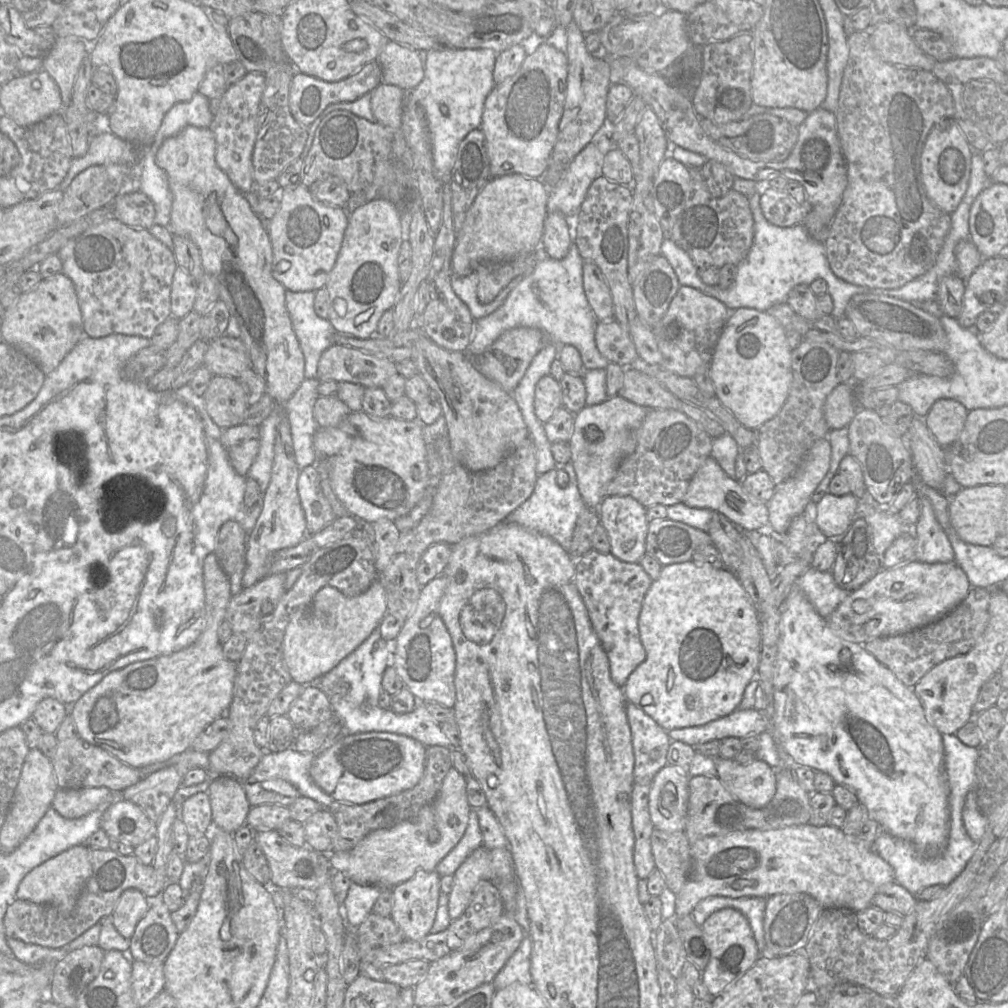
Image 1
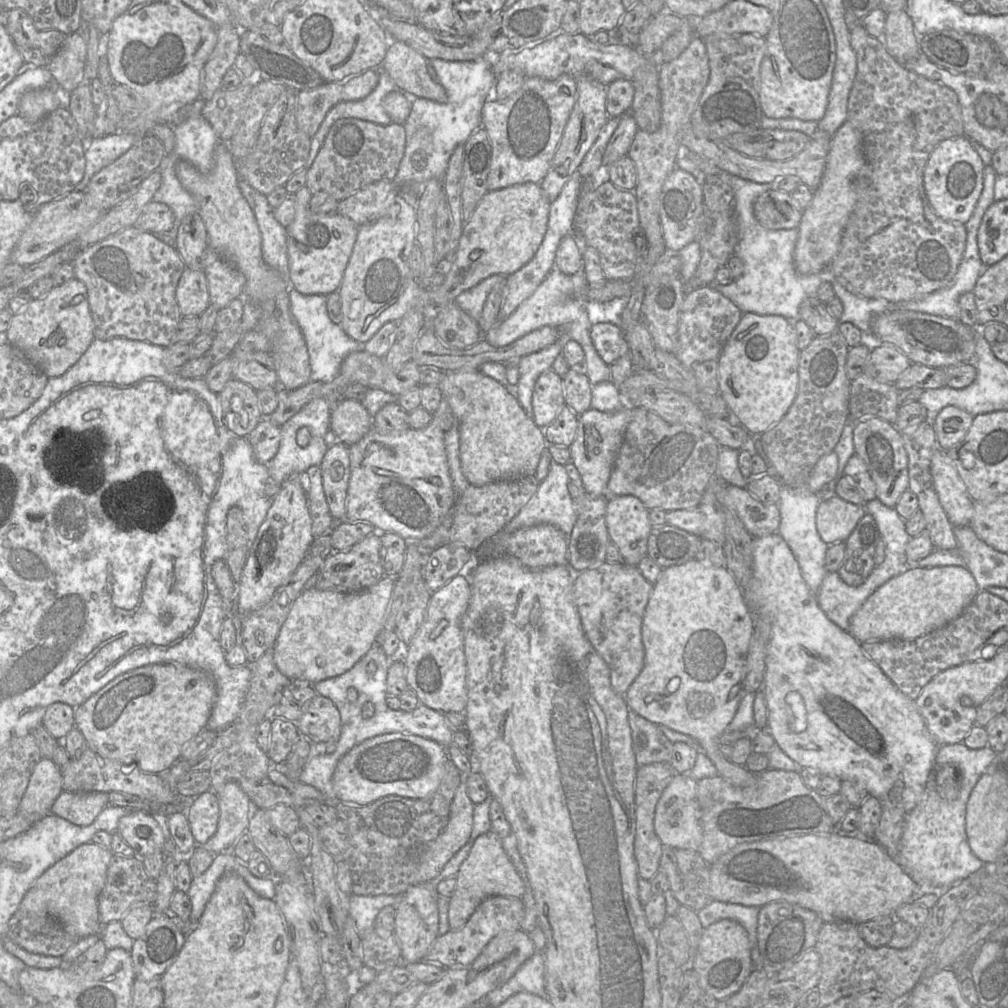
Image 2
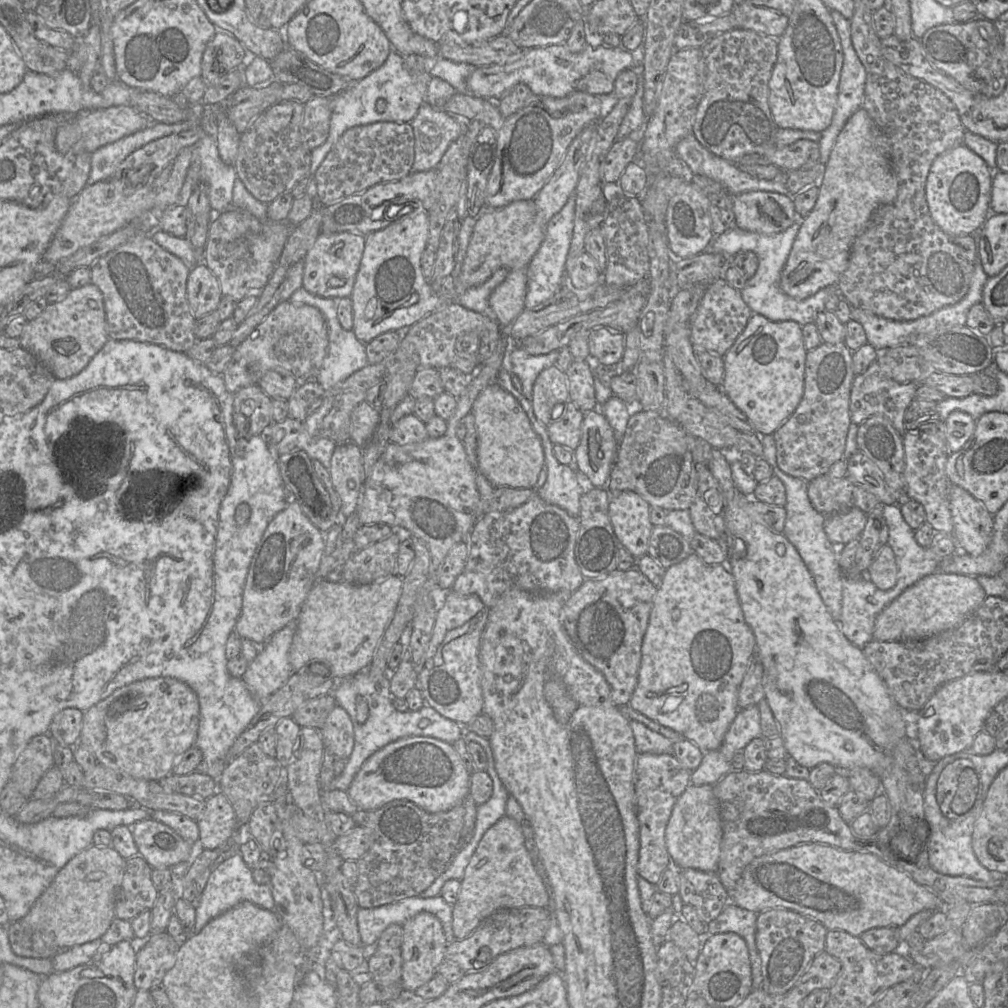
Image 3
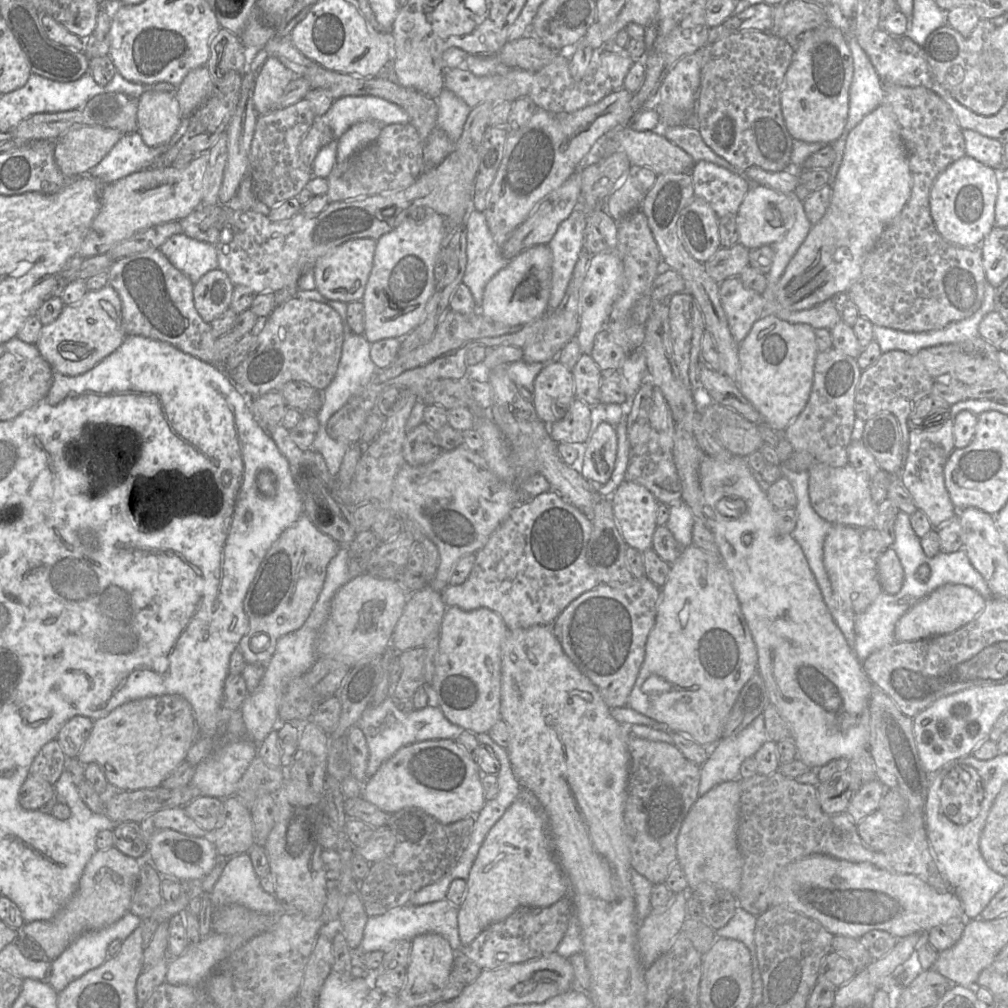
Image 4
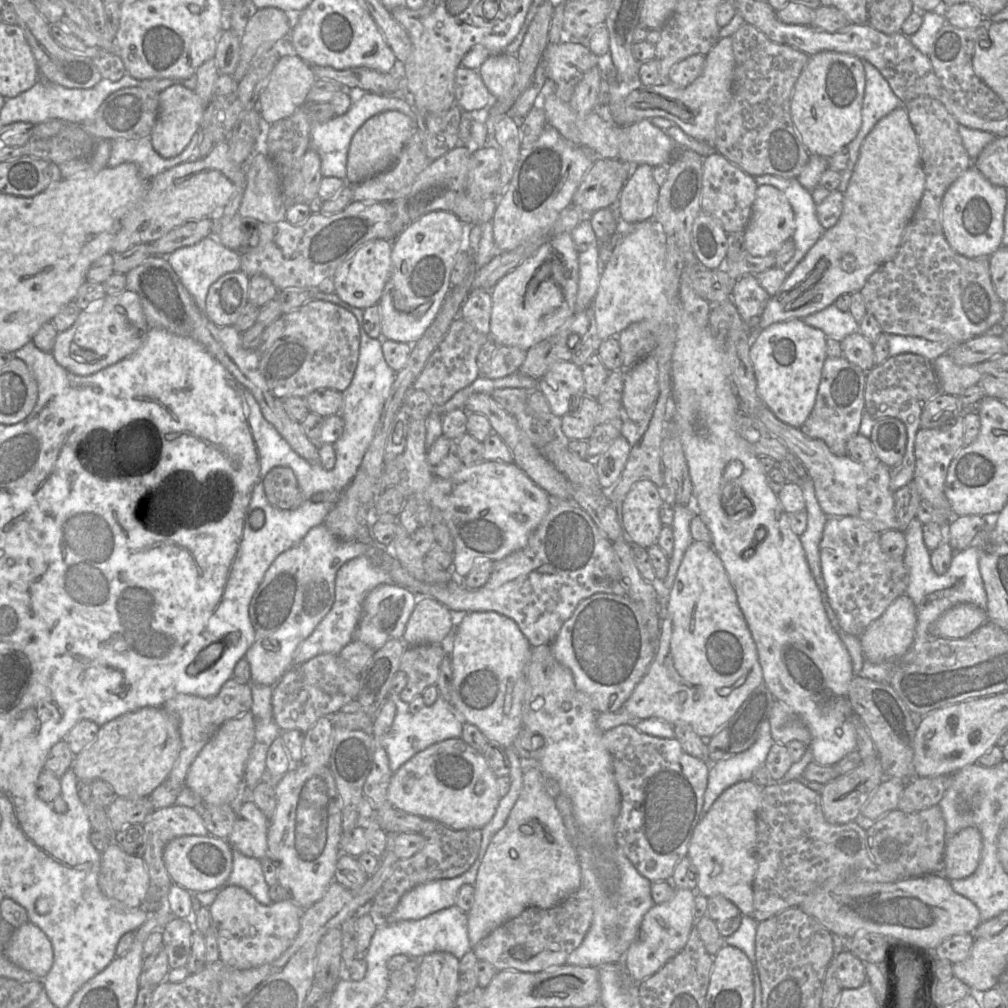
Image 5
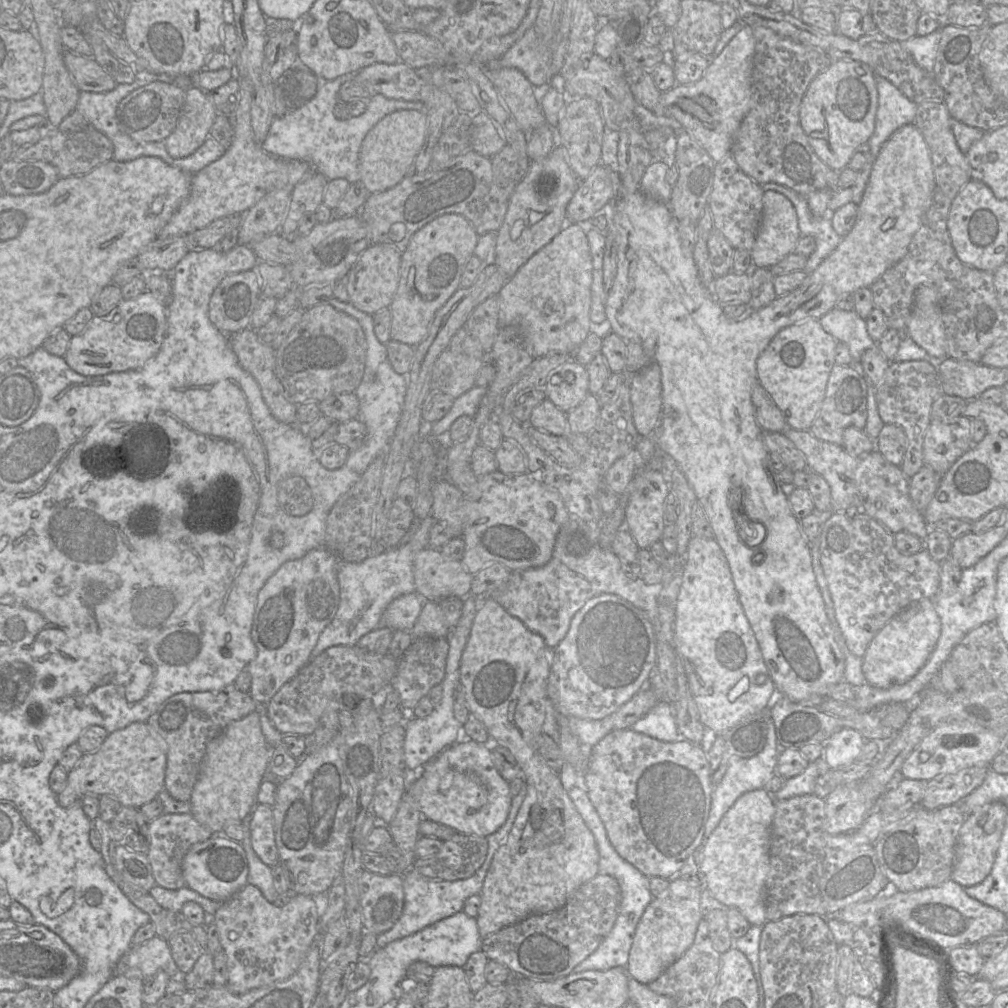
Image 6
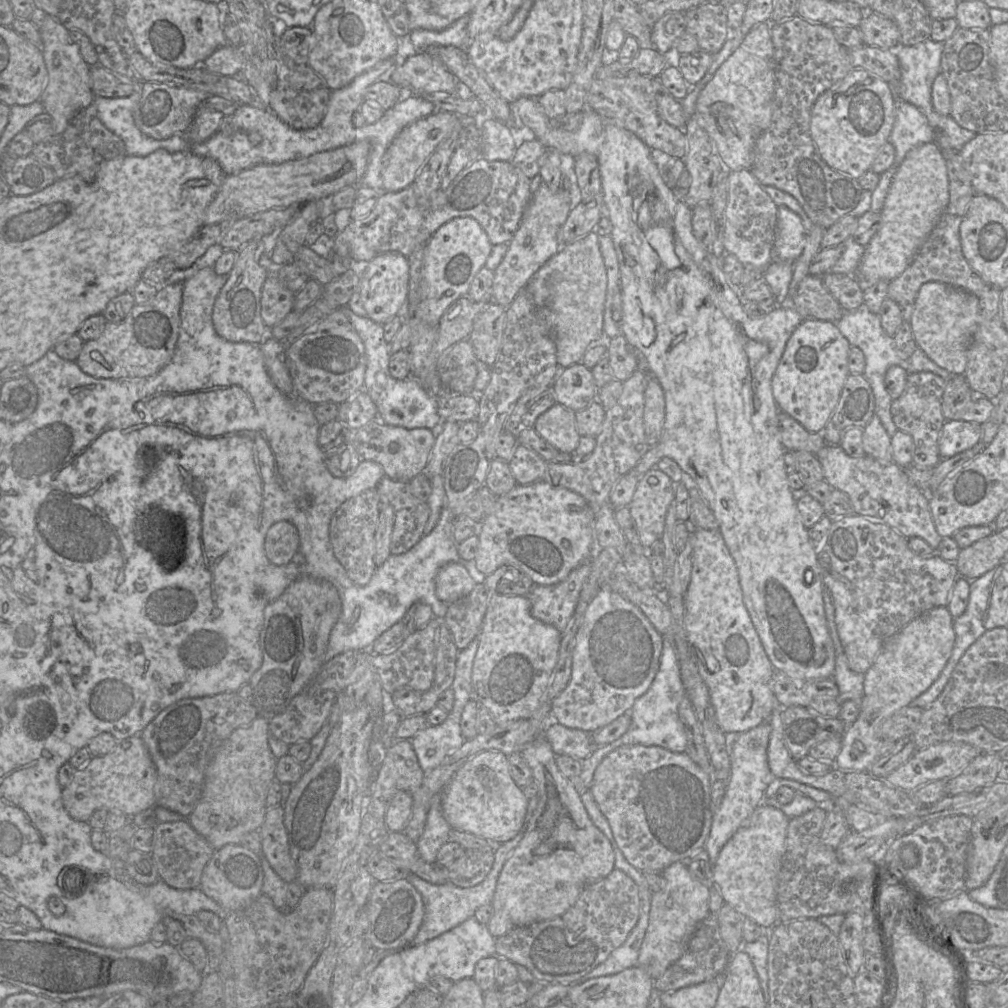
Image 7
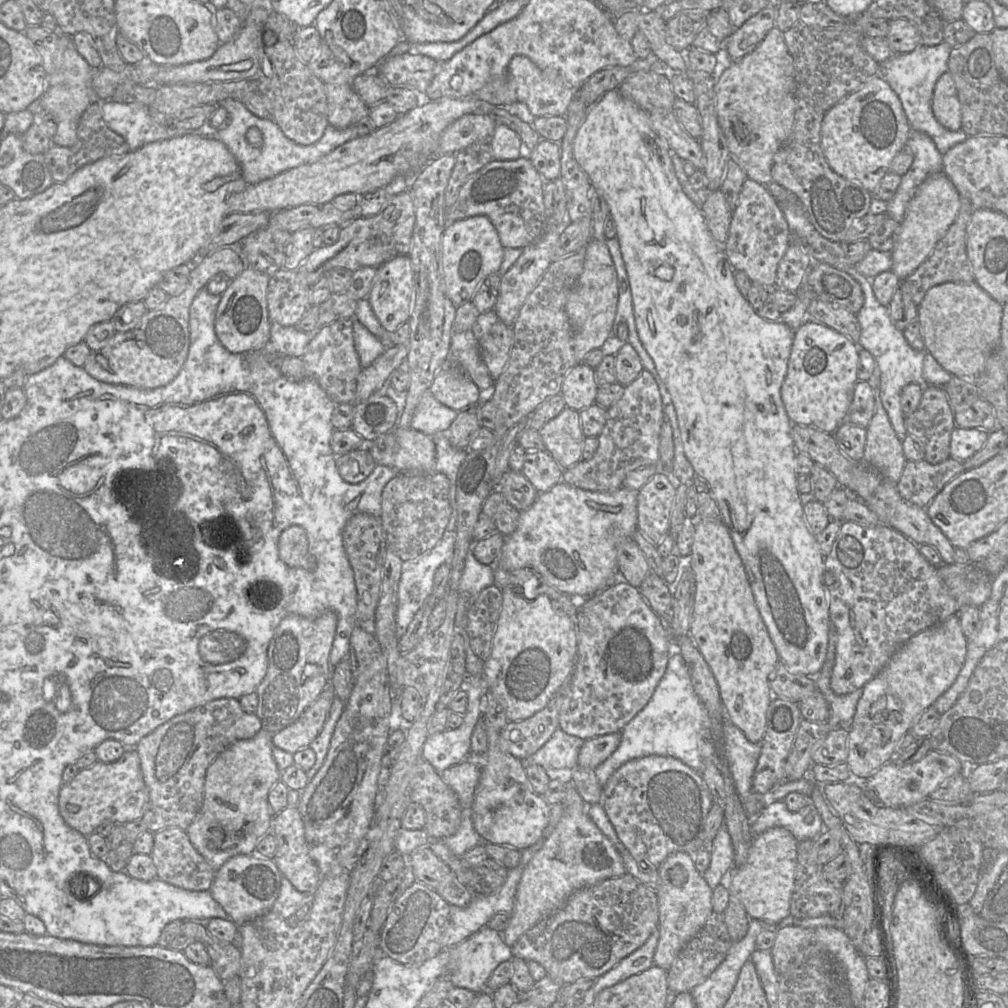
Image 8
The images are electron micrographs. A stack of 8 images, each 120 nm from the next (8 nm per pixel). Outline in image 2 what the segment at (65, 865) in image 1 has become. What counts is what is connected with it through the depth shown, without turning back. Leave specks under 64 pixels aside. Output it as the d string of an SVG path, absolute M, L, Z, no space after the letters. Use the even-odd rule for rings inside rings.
M92 842L80 845L35 880L24 895L19 909L55 919L69 935L77 939L101 935L104 925L99 919L98 897L105 885L112 856L111 849Z

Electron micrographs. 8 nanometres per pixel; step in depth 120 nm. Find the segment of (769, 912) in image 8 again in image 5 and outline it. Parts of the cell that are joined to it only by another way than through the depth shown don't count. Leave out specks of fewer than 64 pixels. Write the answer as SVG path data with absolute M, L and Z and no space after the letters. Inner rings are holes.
M750 780L738 782L723 791L696 825L687 852L698 874L697 886L693 890L705 897L722 895L734 903L742 915L749 916L753 912L753 881L758 868L756 848L760 793L761 788Z

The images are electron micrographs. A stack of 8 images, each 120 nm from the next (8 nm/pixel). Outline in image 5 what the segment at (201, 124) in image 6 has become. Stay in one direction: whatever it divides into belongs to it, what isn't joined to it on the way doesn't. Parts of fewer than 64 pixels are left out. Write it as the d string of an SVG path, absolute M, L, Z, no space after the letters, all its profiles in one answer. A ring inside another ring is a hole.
M175 85L159 93L159 105L159 116L149 138L154 150L161 157L173 158L182 153L200 130L206 103L194 91Z

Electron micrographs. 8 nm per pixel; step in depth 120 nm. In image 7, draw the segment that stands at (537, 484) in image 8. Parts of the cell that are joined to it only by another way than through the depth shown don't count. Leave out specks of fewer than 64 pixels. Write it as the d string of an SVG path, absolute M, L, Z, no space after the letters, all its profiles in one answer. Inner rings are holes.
M522 444L518 445L508 463L519 484L527 485L538 480L545 480L547 461Z

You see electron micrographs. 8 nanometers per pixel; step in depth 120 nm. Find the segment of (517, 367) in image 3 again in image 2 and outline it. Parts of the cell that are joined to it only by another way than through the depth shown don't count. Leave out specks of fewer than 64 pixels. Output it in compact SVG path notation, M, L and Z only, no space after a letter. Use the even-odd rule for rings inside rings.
M559 340L537 352L528 354L516 363L519 369L517 400L532 419L532 397L535 383L543 372L552 369L556 357L562 354L564 341Z

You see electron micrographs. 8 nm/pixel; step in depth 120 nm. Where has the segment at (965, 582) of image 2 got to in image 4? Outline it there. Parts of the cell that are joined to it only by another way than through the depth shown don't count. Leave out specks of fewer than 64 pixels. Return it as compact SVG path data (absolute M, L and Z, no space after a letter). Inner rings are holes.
M946 584L914 604L896 623L896 642L923 640L950 634L970 623L985 608L986 600L974 589L958 584Z

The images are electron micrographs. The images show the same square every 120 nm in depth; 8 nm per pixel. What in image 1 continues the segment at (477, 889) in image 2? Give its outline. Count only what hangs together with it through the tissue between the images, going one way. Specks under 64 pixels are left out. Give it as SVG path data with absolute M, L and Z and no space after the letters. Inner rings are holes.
M484 846L475 849L455 871L453 878L452 890L448 894L448 912L451 920L457 919L465 911L480 881L494 880L490 850Z

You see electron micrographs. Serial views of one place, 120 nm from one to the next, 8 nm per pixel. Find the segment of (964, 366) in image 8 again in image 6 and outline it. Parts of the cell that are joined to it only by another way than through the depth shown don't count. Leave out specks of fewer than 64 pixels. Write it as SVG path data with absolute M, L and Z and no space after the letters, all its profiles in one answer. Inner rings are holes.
M921 284L916 288L906 335L931 356L948 357L940 295L934 286Z

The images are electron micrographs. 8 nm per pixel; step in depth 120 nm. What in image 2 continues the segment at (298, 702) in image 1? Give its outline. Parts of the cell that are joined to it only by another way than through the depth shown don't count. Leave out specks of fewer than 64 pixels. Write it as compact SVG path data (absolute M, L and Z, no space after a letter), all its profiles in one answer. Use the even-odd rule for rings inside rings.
M319 694L305 703L303 714L294 723L300 736L311 743L337 743L342 727L340 713L335 704Z

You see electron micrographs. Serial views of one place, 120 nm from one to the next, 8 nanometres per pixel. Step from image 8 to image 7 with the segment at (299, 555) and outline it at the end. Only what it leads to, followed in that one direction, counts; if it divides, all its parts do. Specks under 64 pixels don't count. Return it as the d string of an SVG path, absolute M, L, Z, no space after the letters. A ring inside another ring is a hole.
M287 521L273 524L265 537L265 553L275 565L292 562L299 551L300 539L296 527Z

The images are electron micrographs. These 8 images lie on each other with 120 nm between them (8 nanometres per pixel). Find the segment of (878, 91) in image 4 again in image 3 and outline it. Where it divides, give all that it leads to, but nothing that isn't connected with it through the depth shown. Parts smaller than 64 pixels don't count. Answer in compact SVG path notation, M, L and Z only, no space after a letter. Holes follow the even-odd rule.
M830 11L833 22L837 28L842 50L843 50L843 67L840 75L840 81L838 86L838 97L837 103L835 107L835 111L832 117L832 121L830 125L821 132L821 139L818 142L819 150L820 150L820 163L824 166L828 162L831 150L836 142L836 139L844 127L847 120L860 108L862 108L862 104L864 101L864 90L866 83L866 71L865 68L860 61L851 38L851 23L847 20L840 12L838 11Z

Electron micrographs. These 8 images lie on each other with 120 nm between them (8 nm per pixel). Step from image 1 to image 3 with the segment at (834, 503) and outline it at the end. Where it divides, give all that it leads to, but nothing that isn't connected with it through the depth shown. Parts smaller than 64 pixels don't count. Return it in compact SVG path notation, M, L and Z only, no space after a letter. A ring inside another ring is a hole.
M857 507L826 516L824 531L834 545L843 546L858 539L867 523L867 514Z

